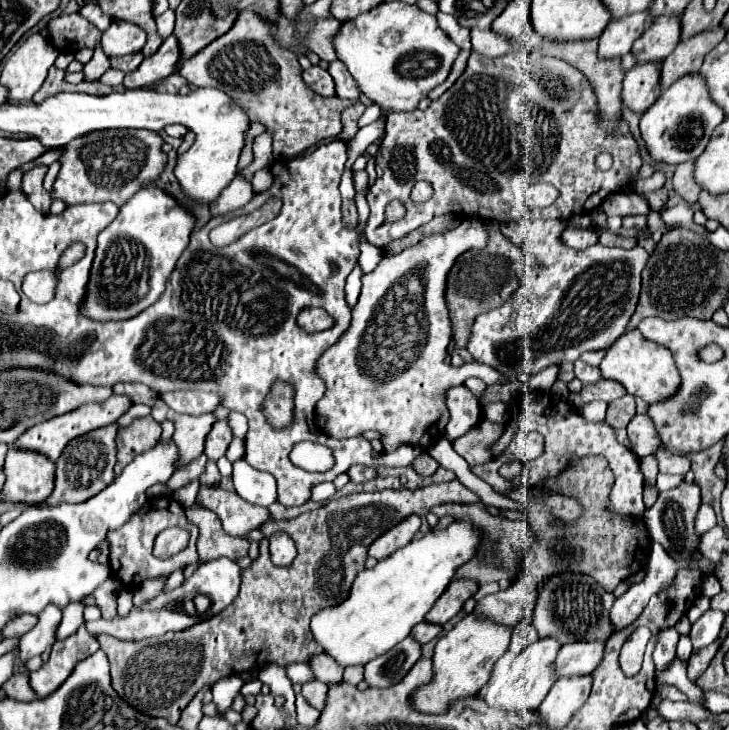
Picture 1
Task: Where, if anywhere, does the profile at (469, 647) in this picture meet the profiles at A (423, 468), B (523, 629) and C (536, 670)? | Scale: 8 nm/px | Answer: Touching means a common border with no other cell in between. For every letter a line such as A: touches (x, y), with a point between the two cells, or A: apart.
A: apart
B: touches (510, 640)
C: touches (483, 685)

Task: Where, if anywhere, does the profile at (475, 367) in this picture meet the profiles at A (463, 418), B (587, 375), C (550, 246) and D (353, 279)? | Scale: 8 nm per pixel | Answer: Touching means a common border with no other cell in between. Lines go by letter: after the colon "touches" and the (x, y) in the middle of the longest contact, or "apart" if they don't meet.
A: touches (444, 398)
B: apart
C: touches (493, 368)
D: touches (359, 293)

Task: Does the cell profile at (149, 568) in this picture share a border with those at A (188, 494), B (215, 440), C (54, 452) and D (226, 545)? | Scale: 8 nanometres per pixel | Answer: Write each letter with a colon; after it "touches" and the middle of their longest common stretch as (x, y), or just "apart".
A: touches (177, 502)
B: apart
C: apart
D: touches (198, 531)

